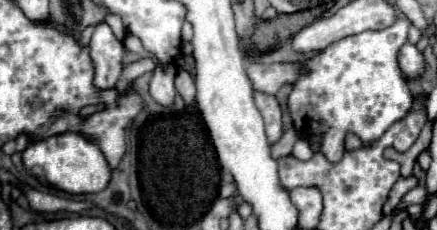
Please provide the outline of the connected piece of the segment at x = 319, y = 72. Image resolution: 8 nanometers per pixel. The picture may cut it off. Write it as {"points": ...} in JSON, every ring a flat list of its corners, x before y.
{"points":[[396,19,394,25,382,31,346,37,306,63,308,71,294,85,288,107,298,131,322,135,322,153,330,161,342,157,346,133,356,133,368,145,410,111,414,95,396,61,410,25,408,19]]}

